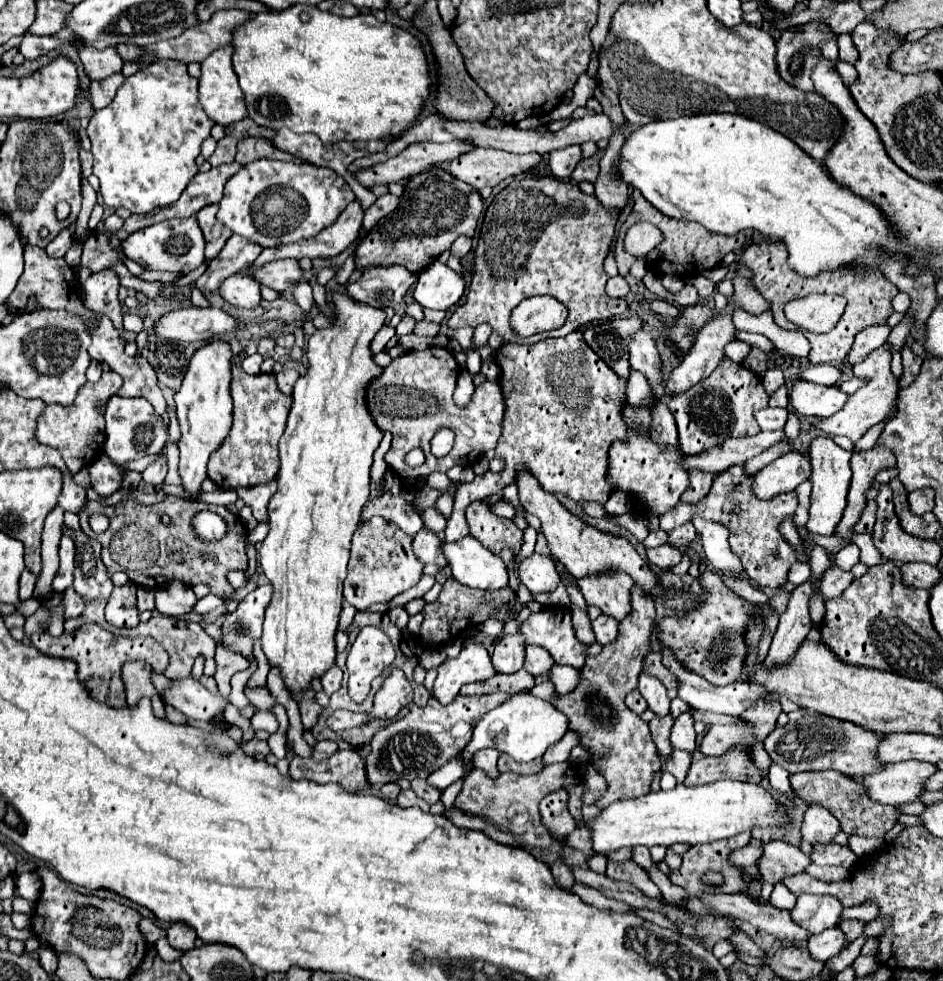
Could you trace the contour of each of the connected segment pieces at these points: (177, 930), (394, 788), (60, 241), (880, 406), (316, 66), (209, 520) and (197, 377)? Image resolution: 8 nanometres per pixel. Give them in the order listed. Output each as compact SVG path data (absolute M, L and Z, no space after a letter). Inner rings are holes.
M172 923L168 927L168 941L174 949L180 949L180 951L188 951L194 947L194 941L196 941L196 931L190 927L190 925L184 925L184 923Z
M386 783L380 787L380 797L382 799L388 799L390 803L396 803L396 797L400 793L400 787L396 783Z
M62 229L62 231L58 233L58 237L56 237L52 243L48 243L46 253L48 253L50 257L64 257L64 253L70 249L72 241L74 241L74 237L72 237L70 229Z
M882 345L874 353L870 353L860 365L854 367L854 375L868 377L870 383L866 387L858 389L854 395L850 395L848 403L844 405L844 409L840 413L836 413L836 415L832 415L828 419L822 419L818 423L818 427L824 433L828 433L828 435L844 435L844 437L848 437L850 441L856 443L858 439L862 439L862 435L870 427L874 427L880 421L884 421L890 413L896 413L896 397L900 393L900 381L894 377L892 369L890 369L890 359L892 359L892 355L890 355L888 347Z
M294 5L286 11L280 13L256 13L254 19L246 21L240 29L234 31L234 41L232 41L234 57L234 71L238 75L240 87L246 95L246 103L248 103L248 115L264 127L270 129L282 129L288 127L296 133L316 133L324 143L336 143L340 139L396 139L398 135L402 135L420 115L424 109L424 103L430 97L430 89L432 89L432 79L430 79L430 71L428 71L428 61L426 61L426 53L422 49L422 43L416 35L412 35L410 31L392 25L388 21L378 21L372 13L370 15L356 15L356 17L338 17L332 13L324 13L314 5ZM302 13L308 13L308 21L302 21Z
M212 511L196 513L192 519L192 529L202 541L220 541L228 533L226 521Z
M212 341L200 347L184 375L182 387L176 393L176 415L180 421L180 477L182 485L196 499L200 483L206 479L208 457L220 447L232 427L232 397L230 397L230 367L232 351L226 341Z

